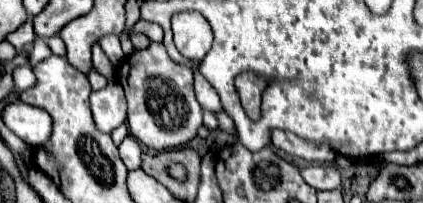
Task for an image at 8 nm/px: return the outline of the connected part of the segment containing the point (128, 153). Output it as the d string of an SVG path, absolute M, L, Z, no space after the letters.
M127 136L121 144L119 144L119 156L125 162L125 166L129 170L135 170L141 166L141 146L133 136Z

